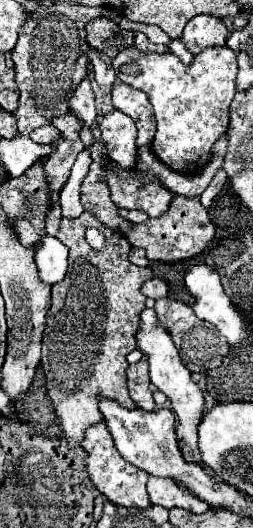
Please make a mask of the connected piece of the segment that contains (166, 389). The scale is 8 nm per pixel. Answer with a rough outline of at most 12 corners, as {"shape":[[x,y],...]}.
{"shape":[[153,308],[135,338],[151,382],[171,400],[177,438],[201,464],[197,424],[205,400]]}

